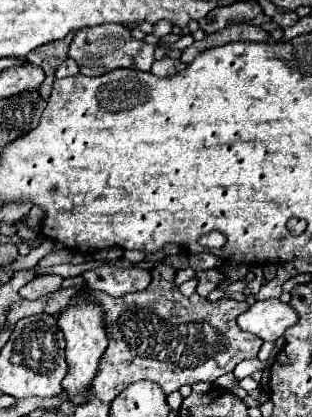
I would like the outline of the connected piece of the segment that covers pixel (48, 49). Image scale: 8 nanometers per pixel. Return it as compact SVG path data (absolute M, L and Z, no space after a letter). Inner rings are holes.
M72 34L66 36L64 40L56 40L56 42L50 42L50 44L44 44L42 48L36 48L34 52L30 52L30 56L26 56L28 62L40 66L44 72L46 72L46 78L40 86L40 92L42 96L50 96L50 90L52 90L52 82L54 82L54 72L56 68L66 60L68 56L68 46L72 42Z

